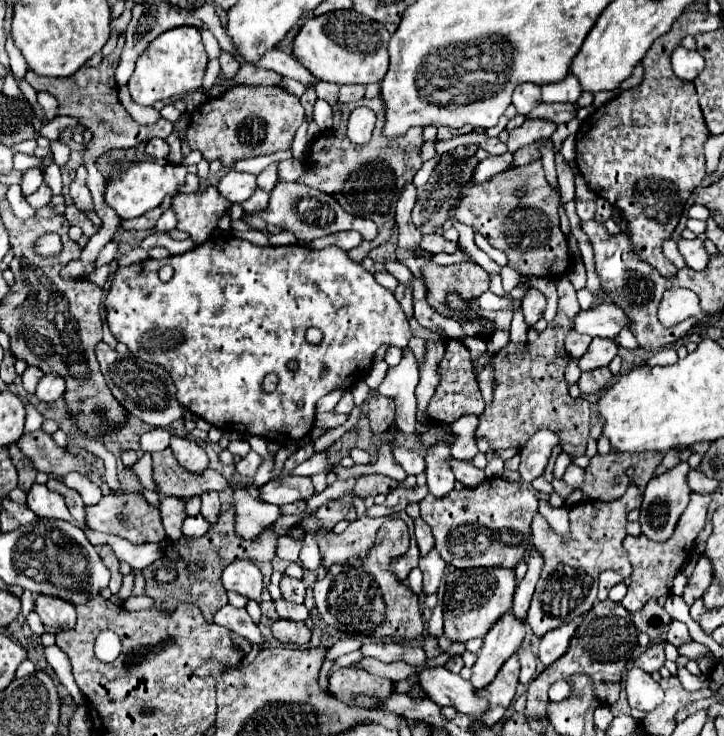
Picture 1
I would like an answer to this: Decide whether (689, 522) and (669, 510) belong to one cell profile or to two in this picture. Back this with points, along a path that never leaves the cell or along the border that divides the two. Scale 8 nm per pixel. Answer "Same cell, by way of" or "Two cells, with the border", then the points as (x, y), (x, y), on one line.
Two cells, with the border (642, 535), (655, 542), (664, 542), (672, 537), (681, 514), (689, 505), (692, 493)

